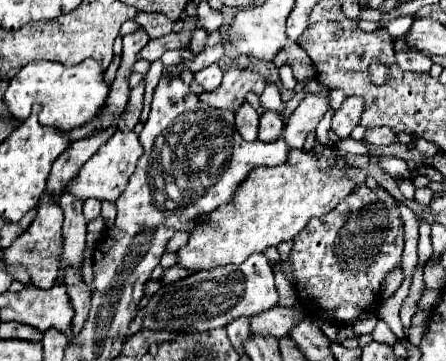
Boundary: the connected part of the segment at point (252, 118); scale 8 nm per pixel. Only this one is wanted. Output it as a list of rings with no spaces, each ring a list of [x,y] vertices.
[[[244,103],[236,113],[236,129],[246,141],[258,139],[258,113],[250,103]]]

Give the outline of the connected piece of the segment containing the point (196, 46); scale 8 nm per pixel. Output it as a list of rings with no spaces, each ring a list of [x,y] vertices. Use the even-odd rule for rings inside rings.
[[[198,29],[198,31],[194,33],[194,37],[192,37],[190,51],[194,51],[194,53],[202,51],[202,49],[204,49],[204,45],[206,45],[206,37],[208,37],[208,31],[206,31],[206,29]]]

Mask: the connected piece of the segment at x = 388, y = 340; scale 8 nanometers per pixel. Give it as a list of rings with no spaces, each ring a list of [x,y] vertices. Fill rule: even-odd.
[[[378,317],[378,323],[376,323],[376,327],[374,327],[374,331],[372,331],[372,337],[374,337],[374,341],[378,341],[378,343],[386,343],[386,345],[396,345],[398,343],[398,337],[390,331],[390,327]]]

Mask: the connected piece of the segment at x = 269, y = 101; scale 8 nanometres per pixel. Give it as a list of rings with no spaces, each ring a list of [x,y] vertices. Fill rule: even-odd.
[[[272,83],[266,85],[266,89],[262,93],[262,101],[264,101],[266,109],[274,109],[276,113],[282,113],[284,111],[284,101],[280,99],[280,93],[278,93],[276,85],[272,85]]]

